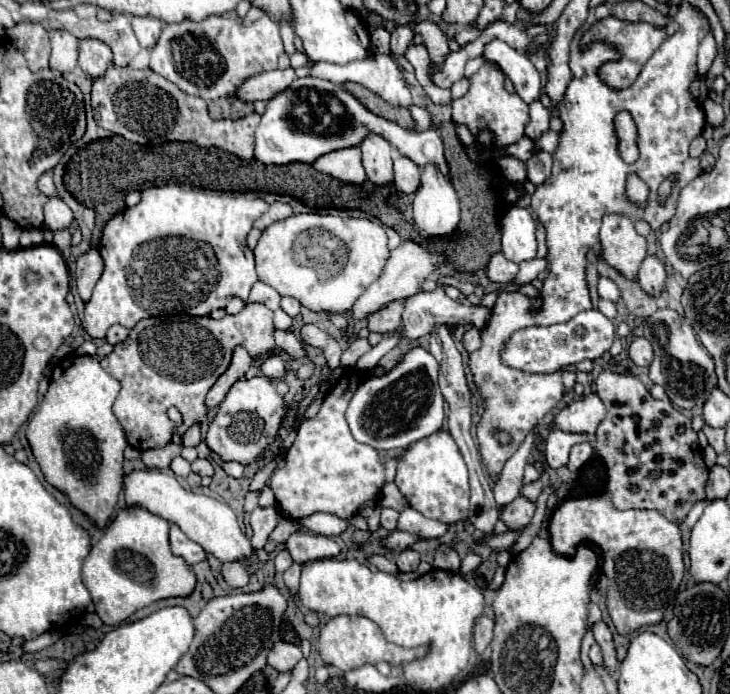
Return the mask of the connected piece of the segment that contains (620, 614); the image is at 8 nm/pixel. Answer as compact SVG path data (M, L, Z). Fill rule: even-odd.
M608 495L568 499L550 517L550 543L556 553L572 553L572 537L586 537L602 549L602 571L608 579L606 609L618 633L632 635L644 625L660 623L684 577L682 537L676 523L656 511L616 511Z

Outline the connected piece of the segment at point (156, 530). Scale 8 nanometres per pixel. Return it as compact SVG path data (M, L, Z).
M142 507L118 511L84 559L82 581L92 595L98 617L106 625L118 625L158 599L188 597L196 589L196 575L190 565L170 551L168 521Z

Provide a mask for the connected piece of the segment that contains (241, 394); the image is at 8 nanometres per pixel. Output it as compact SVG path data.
M258 375L252 379L238 379L230 387L224 401L218 405L218 413L208 427L208 447L222 461L238 461L242 465L250 465L274 443L284 415L284 397L276 391L276 385L268 377Z

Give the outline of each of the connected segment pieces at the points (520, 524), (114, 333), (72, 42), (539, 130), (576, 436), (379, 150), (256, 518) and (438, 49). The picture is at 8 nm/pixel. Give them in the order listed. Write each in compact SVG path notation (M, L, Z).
M518 497L518 499L514 499L514 501L500 513L500 521L502 521L508 529L520 533L520 531L532 521L534 511L536 511L536 503L528 501L526 497Z
M112 325L112 327L108 329L106 341L108 341L110 345L116 345L116 343L124 341L126 337L128 337L128 329L126 329L126 327L122 327L122 325Z
M50 31L50 43L52 43L52 55L50 55L50 67L60 73L74 71L78 63L78 37L74 37L68 31Z
M540 101L530 103L530 123L526 125L526 135L542 135L548 131L548 121L550 113Z
M554 429L546 439L546 461L548 461L548 465L552 469L566 465L570 449L578 443L584 443L584 441L590 441L590 437L584 433L566 433L566 431Z
M370 133L360 143L362 149L362 165L366 169L368 181L374 185L390 185L392 183L392 147L384 137Z
M270 505L268 509L256 507L250 513L250 525L252 525L250 541L252 541L252 545L256 545L256 549L262 549L268 543L268 537L280 519L282 519L282 515L278 513L276 505Z
M430 21L412 23L410 27L414 27L414 29L422 35L422 39L424 39L424 43L426 43L426 49L428 49L428 53L430 53L432 63L434 63L434 65L442 63L444 57L450 53L450 49L448 49L448 37L442 33L442 29L440 29L438 25L430 23Z

